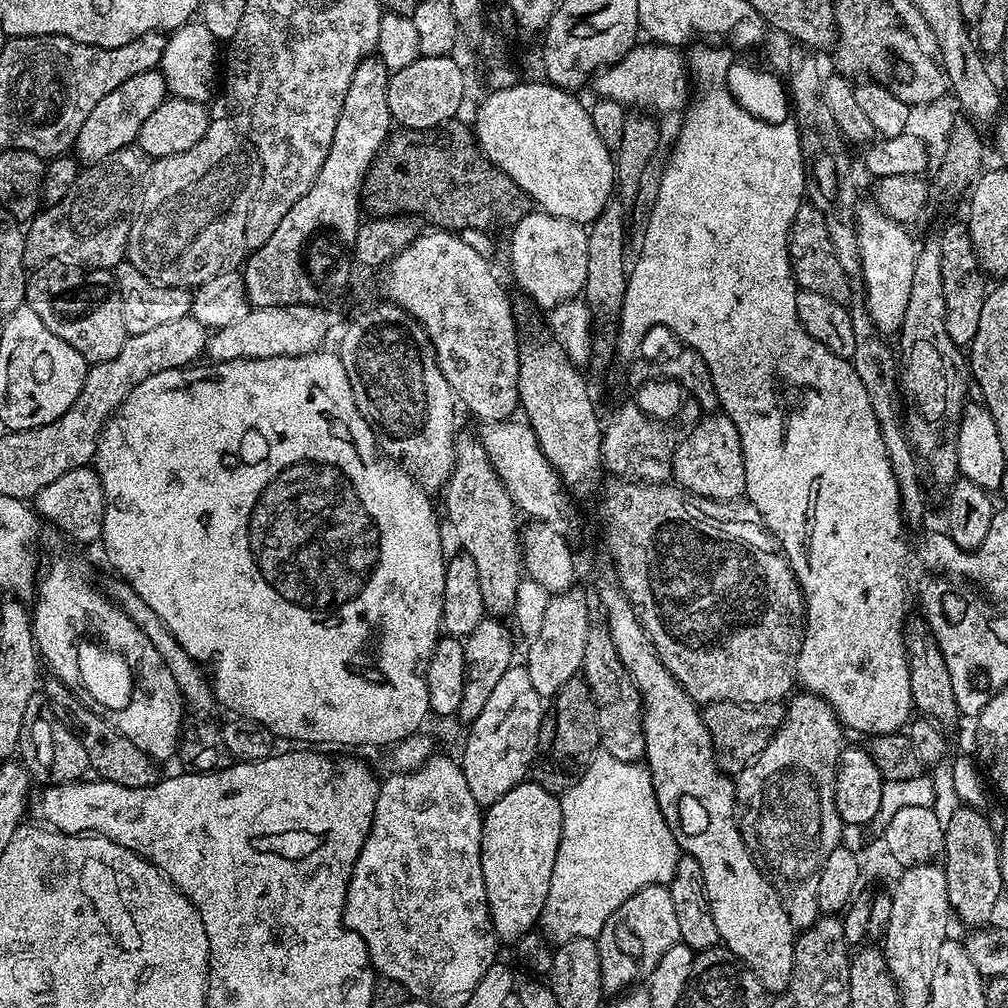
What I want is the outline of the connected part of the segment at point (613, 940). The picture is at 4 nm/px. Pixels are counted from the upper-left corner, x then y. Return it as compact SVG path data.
M651 884L630 894L630 898L626 898L626 902L622 902L622 906L618 906L610 918L606 918L606 926L602 926L595 941L605 993L619 994L629 986L647 981L654 966L658 966L658 958L662 958L670 946L681 943L671 887Z

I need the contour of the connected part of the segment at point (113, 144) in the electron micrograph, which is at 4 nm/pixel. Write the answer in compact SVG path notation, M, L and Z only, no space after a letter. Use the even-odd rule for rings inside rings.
M161 71L134 74L134 78L122 82L118 90L110 90L110 94L106 94L106 98L102 98L102 102L90 110L90 118L86 118L86 122L82 122L82 130L78 130L75 155L85 165L91 166L118 150L135 145L138 130L142 130L142 122L146 122L146 118L150 118L150 114L154 114L154 110L158 110L158 106L162 106L169 96L169 88Z

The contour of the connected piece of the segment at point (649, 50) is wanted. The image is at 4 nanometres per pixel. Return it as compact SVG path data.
M640 42L636 47L627 52L617 64L610 64L606 68L601 68L599 72L593 75L590 81L590 88L596 91L597 97L605 100L613 100L625 106L631 106L636 110L647 110L649 113L656 112L676 112L689 103L690 100L690 68L679 56L675 47L666 44L657 44L655 42Z

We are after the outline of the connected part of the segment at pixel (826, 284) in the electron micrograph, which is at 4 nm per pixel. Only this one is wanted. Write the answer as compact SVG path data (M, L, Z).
M811 202L801 204L798 214L794 214L788 235L788 257L792 263L792 277L796 280L797 289L810 294L823 294L825 298L830 298L830 302L842 305L847 305L853 299L853 281L842 270L841 263L834 254L826 218Z

